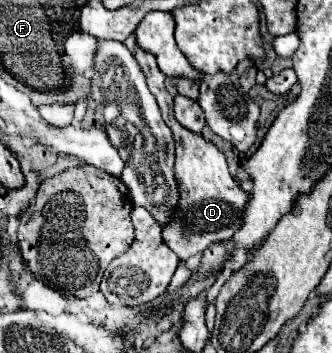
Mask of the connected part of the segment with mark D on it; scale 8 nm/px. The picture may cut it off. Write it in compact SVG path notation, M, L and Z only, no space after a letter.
M134 46L134 56L146 74L146 84L150 92L156 96L158 106L162 110L164 122L170 126L174 142L176 142L176 182L180 192L180 208L176 208L176 216L162 228L162 238L172 248L180 260L188 260L194 254L200 254L214 242L228 242L234 232L240 228L240 220L244 214L244 206L248 202L248 194L240 190L238 182L230 176L224 154L200 134L194 134L180 126L174 118L174 98L166 92L164 80L166 76L156 66L156 60L150 54L144 54L138 46Z

